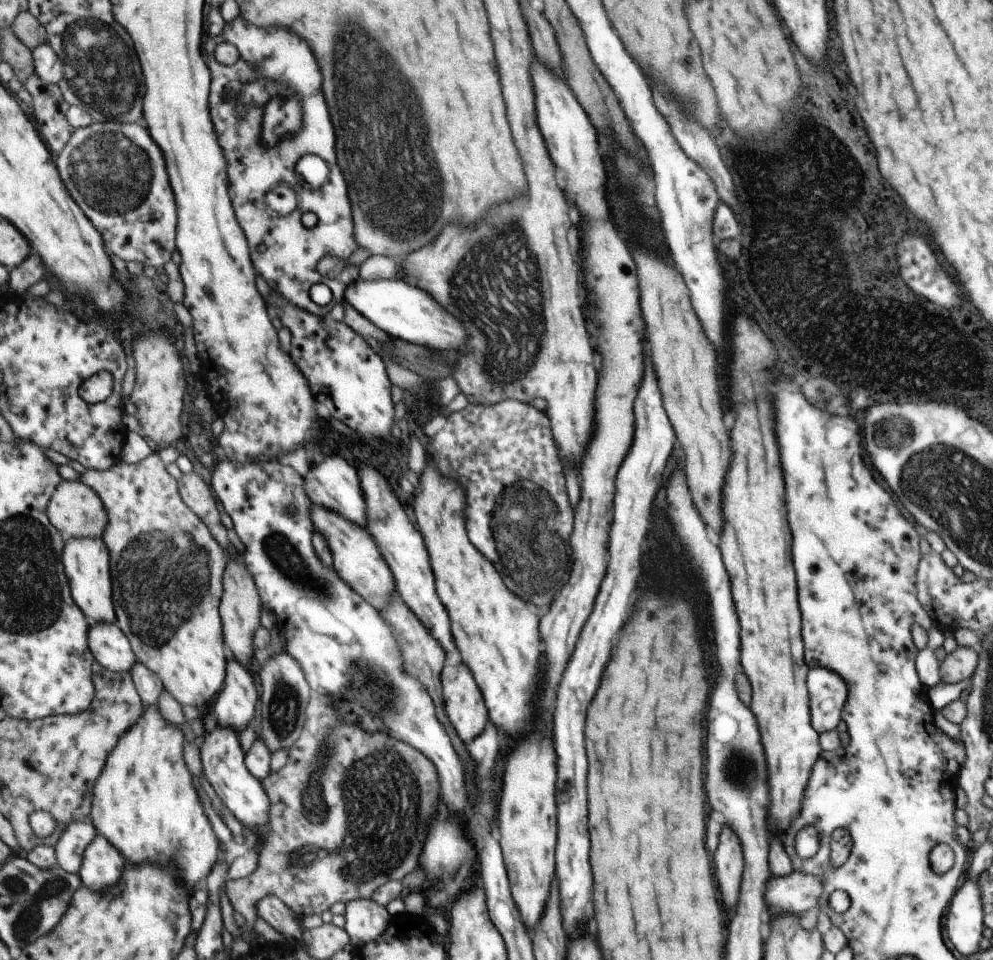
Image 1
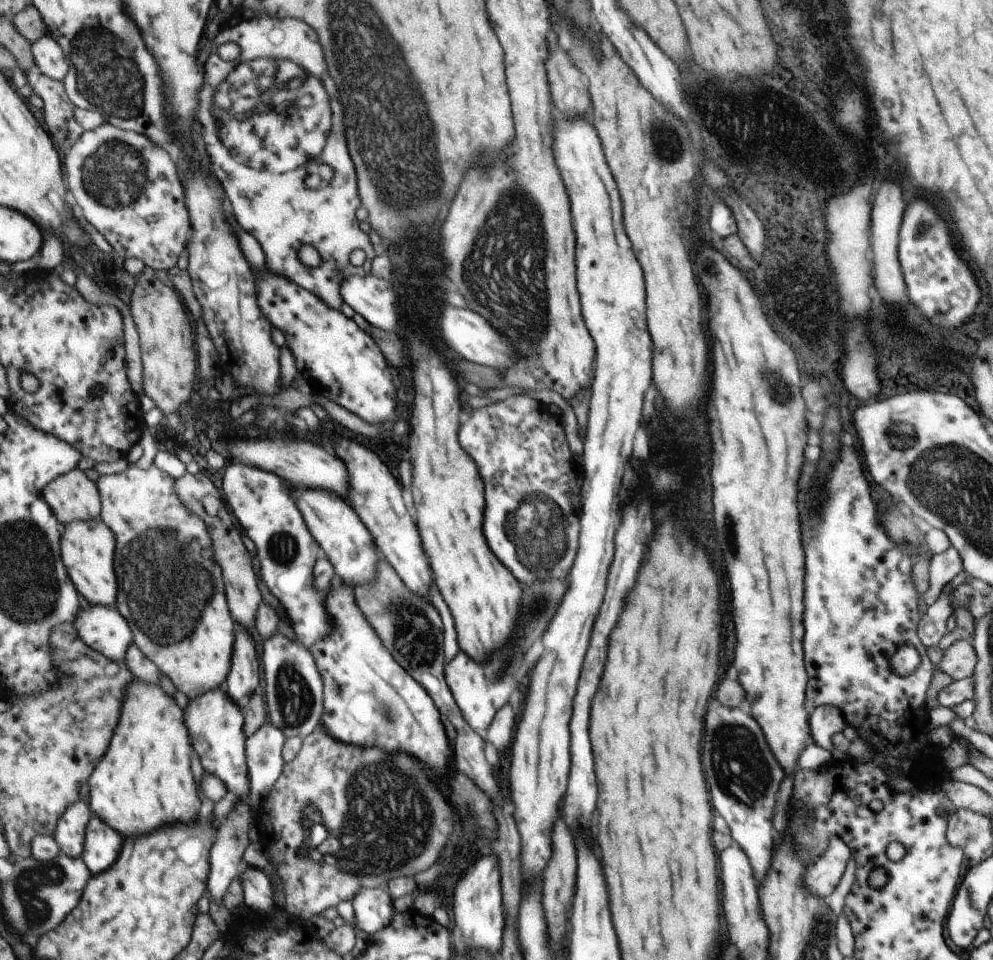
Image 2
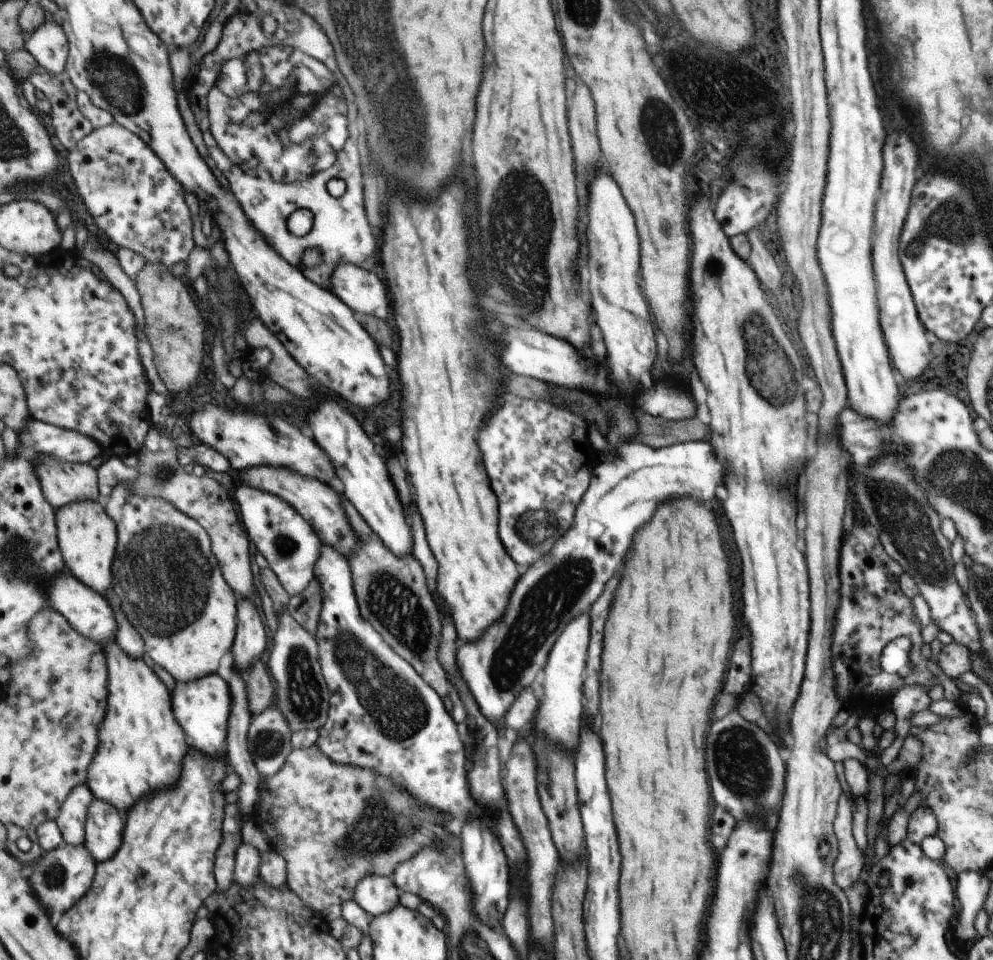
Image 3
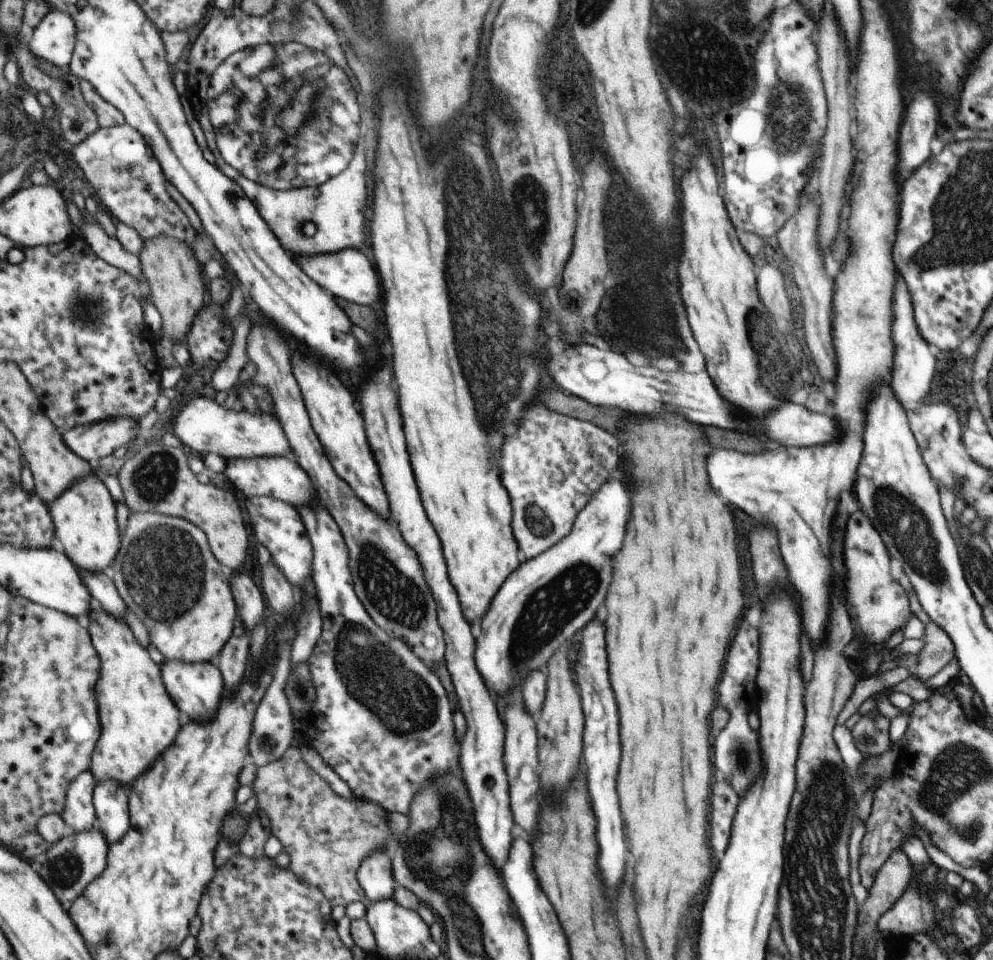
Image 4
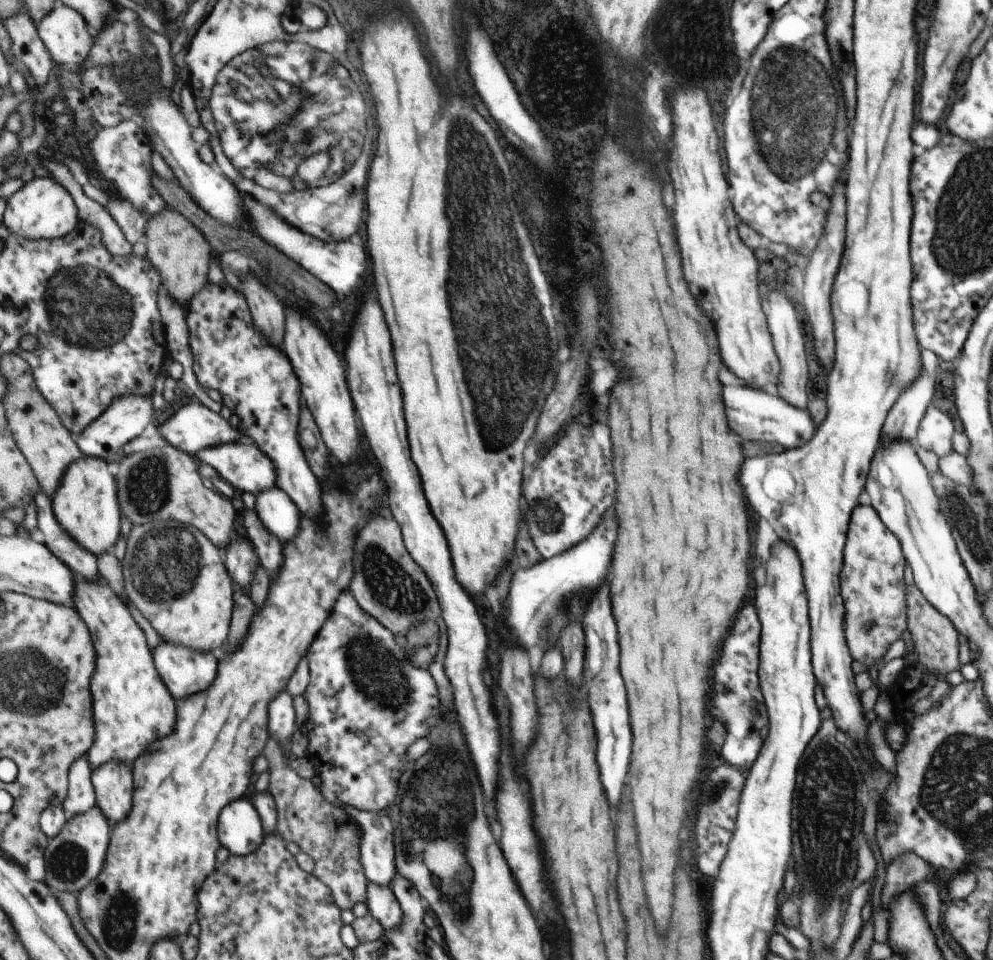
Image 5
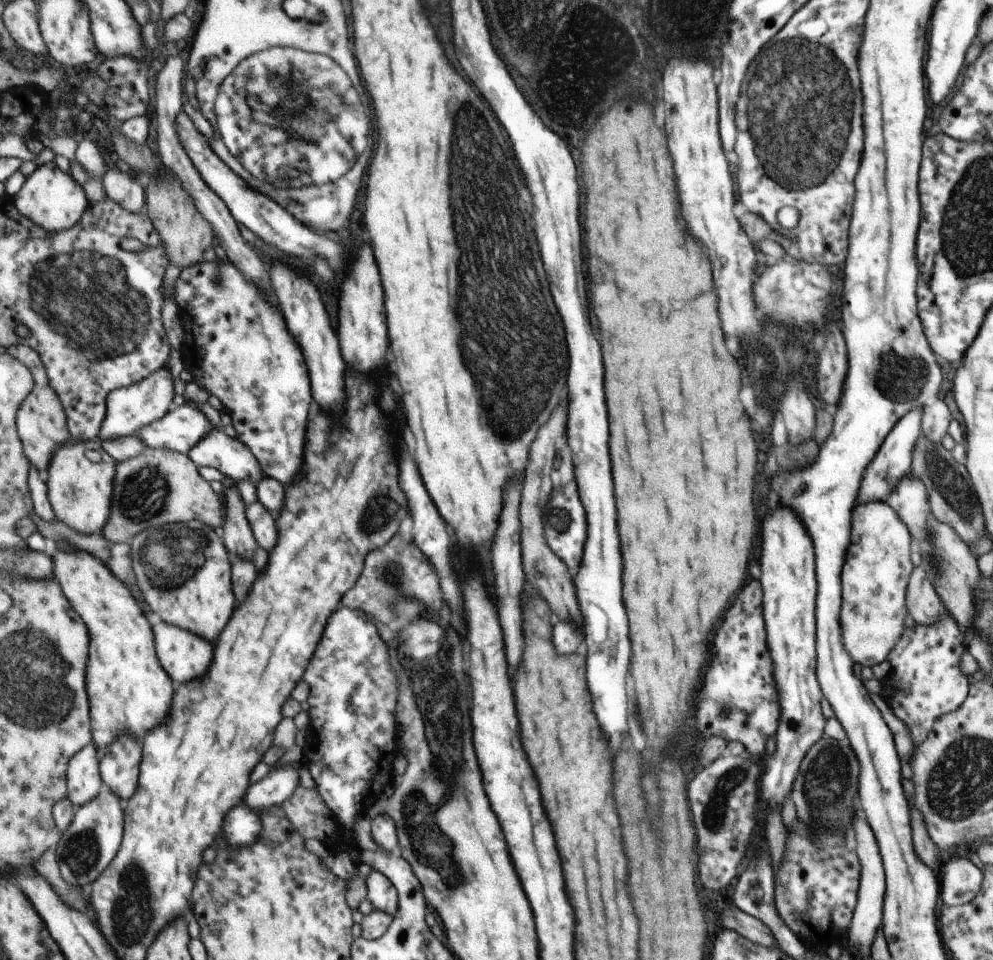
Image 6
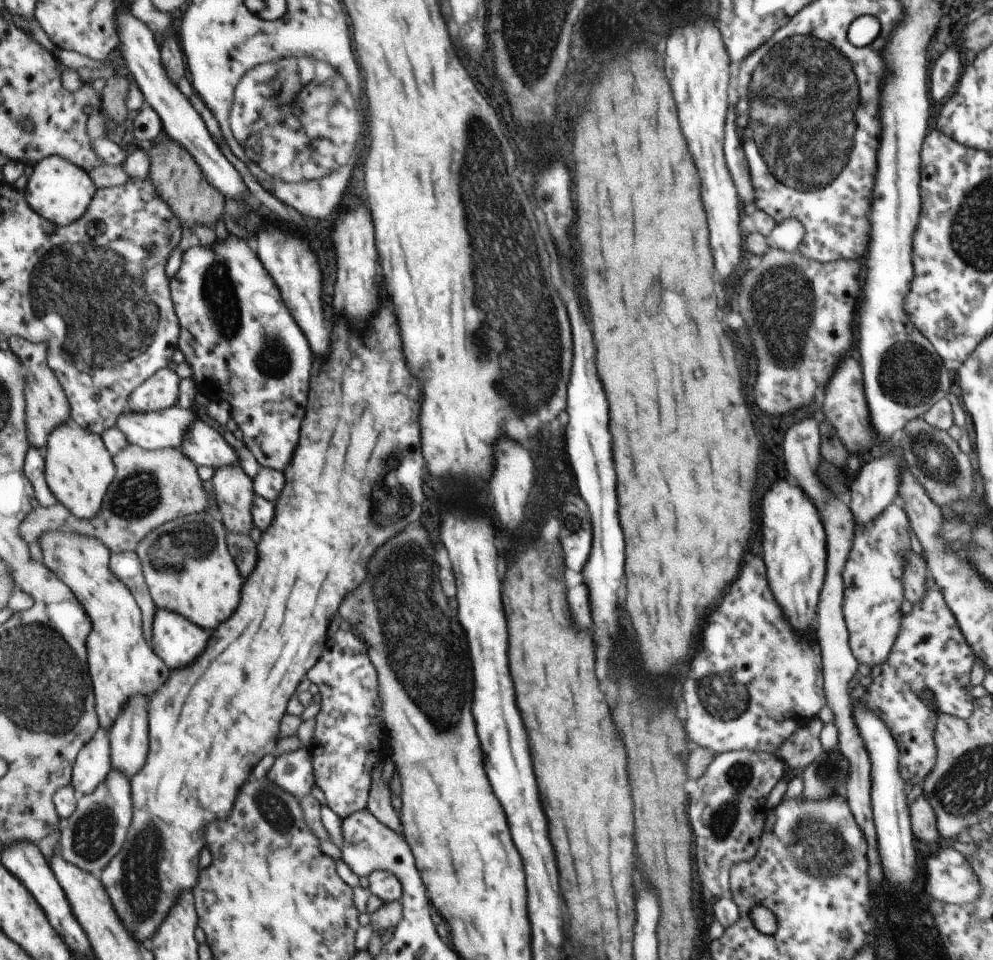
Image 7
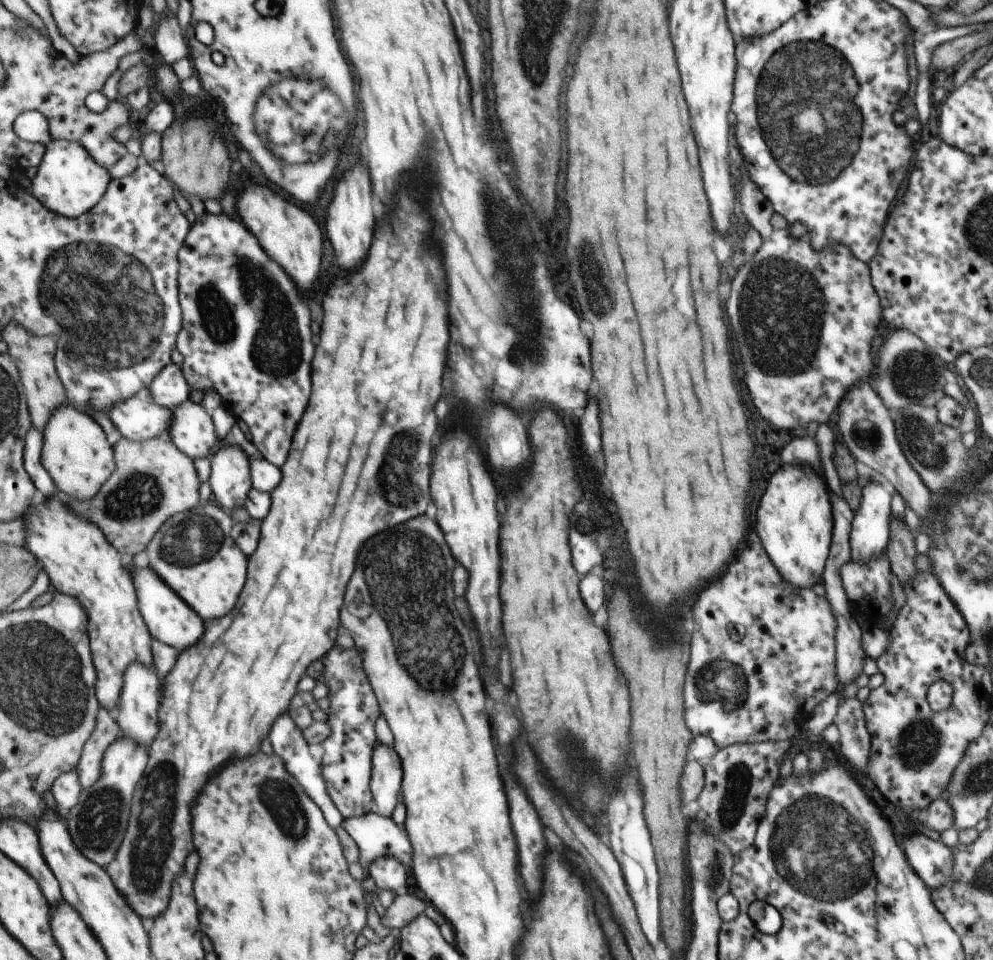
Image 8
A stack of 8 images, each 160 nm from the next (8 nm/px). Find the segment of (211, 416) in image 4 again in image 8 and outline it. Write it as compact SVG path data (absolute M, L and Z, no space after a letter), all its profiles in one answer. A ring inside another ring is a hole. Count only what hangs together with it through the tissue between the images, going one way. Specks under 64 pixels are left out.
M132 396L119 401L112 408L109 416L115 426L122 432L123 437L139 442L167 433L173 426L172 422L175 421L175 414L171 409L161 406L155 401L144 402L139 396Z

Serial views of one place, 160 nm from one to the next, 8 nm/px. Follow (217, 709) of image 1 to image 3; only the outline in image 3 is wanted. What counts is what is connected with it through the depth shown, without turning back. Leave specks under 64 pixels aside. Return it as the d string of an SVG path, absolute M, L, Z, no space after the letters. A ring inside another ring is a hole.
M240 598L239 627L234 644L235 656L239 662L247 664L253 656L267 648L267 632L257 606L249 599Z

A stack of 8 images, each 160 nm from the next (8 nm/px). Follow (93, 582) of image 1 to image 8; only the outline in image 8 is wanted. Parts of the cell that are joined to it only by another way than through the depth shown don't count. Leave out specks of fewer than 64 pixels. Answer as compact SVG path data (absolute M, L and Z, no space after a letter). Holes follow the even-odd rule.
M71 403L61 405L44 430L42 461L53 477L59 492L79 500L91 499L99 494L109 476L115 472L113 444L101 423Z

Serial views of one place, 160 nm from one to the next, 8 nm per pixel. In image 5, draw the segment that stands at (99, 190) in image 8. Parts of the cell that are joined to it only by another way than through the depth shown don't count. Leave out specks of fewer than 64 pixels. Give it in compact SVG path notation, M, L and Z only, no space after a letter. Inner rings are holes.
M34 177L7 199L2 221L18 236L30 239L56 239L67 236L80 224L80 210L76 199L53 177Z

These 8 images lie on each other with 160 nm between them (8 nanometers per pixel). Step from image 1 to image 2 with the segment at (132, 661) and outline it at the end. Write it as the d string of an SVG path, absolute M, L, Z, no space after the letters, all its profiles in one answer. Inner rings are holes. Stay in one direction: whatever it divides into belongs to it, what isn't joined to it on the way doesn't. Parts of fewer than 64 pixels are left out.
M93 605L81 608L74 624L90 647L114 661L124 661L134 634L126 616L117 606Z

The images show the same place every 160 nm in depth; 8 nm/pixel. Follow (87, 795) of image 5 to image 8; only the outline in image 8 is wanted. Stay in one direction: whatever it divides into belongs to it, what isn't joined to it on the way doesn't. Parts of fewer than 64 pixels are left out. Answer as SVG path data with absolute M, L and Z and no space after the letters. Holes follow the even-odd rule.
M101 708L96 729L88 744L85 745L78 773L83 788L91 788L100 780L103 774L104 756L107 750L119 737L125 736L120 723L116 721L115 713Z

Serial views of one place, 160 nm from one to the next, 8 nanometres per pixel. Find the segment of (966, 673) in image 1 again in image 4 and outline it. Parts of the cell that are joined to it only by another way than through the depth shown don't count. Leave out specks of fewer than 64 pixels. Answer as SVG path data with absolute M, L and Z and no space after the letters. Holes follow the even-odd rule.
M923 620L923 647L917 654L917 666L915 666L915 678L919 681L927 680L929 676L940 674L942 669L951 664L956 656L955 648L949 636L935 626L933 622Z

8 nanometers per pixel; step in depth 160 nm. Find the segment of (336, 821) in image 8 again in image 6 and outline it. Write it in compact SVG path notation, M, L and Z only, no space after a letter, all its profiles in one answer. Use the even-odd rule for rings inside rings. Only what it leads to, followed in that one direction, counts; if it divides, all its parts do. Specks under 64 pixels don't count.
M295 762L285 768L274 766L265 780L260 780L255 786L251 784L245 803L259 813L273 806L282 806L295 794L295 788L300 786L299 768L304 765L306 764Z

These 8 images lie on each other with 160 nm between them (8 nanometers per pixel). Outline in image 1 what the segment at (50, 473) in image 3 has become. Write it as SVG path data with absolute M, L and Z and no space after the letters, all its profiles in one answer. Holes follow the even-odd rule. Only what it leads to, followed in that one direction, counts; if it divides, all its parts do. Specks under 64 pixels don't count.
M65 480L57 488L47 514L53 526L61 532L66 540L70 538L101 538L104 537L105 530L108 529L108 510L104 506L104 500L91 486L80 480Z

